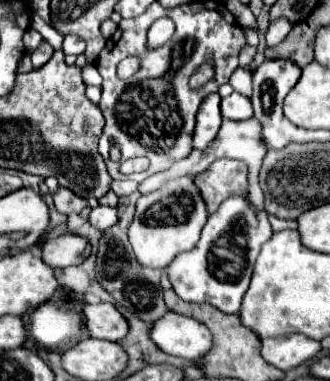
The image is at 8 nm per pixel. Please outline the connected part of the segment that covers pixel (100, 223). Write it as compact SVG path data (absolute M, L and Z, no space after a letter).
M99 205L89 215L89 223L99 231L115 225L115 221L117 221L117 209L115 207L101 207Z

